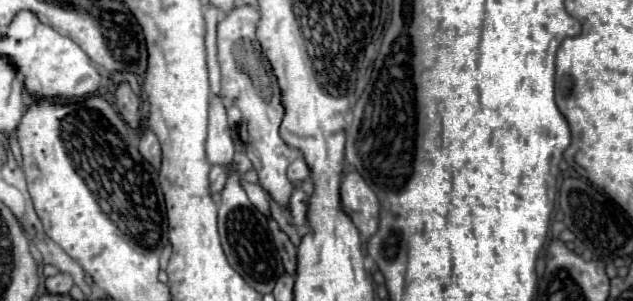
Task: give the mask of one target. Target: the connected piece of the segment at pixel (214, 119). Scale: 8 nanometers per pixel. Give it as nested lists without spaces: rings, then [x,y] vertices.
[[[211,96],[209,102],[209,132],[207,132],[207,158],[211,164],[233,162],[233,140],[227,124],[227,112],[221,96]]]

